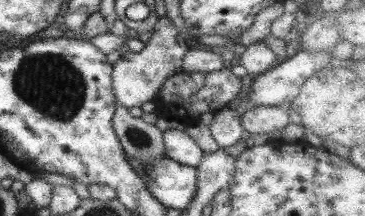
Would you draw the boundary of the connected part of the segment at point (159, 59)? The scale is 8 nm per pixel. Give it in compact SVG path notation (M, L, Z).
M166 16L156 19L152 34L144 40L144 48L140 52L124 50L111 68L111 90L114 99L126 109L139 108L144 103L154 100L159 86L174 73L181 71L181 61L190 48L172 21Z

